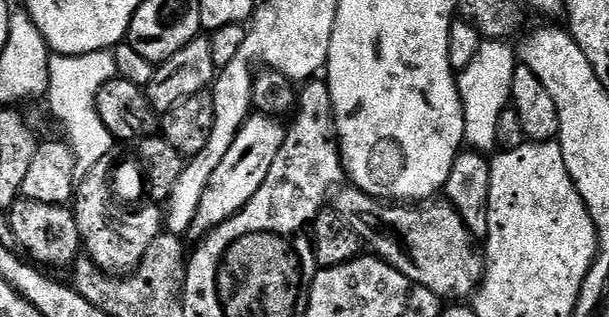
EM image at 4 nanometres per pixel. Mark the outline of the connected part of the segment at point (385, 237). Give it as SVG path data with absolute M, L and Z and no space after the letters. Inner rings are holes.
M352 184L342 185L331 194L331 209L361 237L376 257L393 266L407 280L435 292L442 300L469 300L481 288L485 260L474 237L469 234L459 212L444 200L424 204L394 204L372 198ZM477 245L477 246L476 246ZM466 298L466 299L465 299Z

